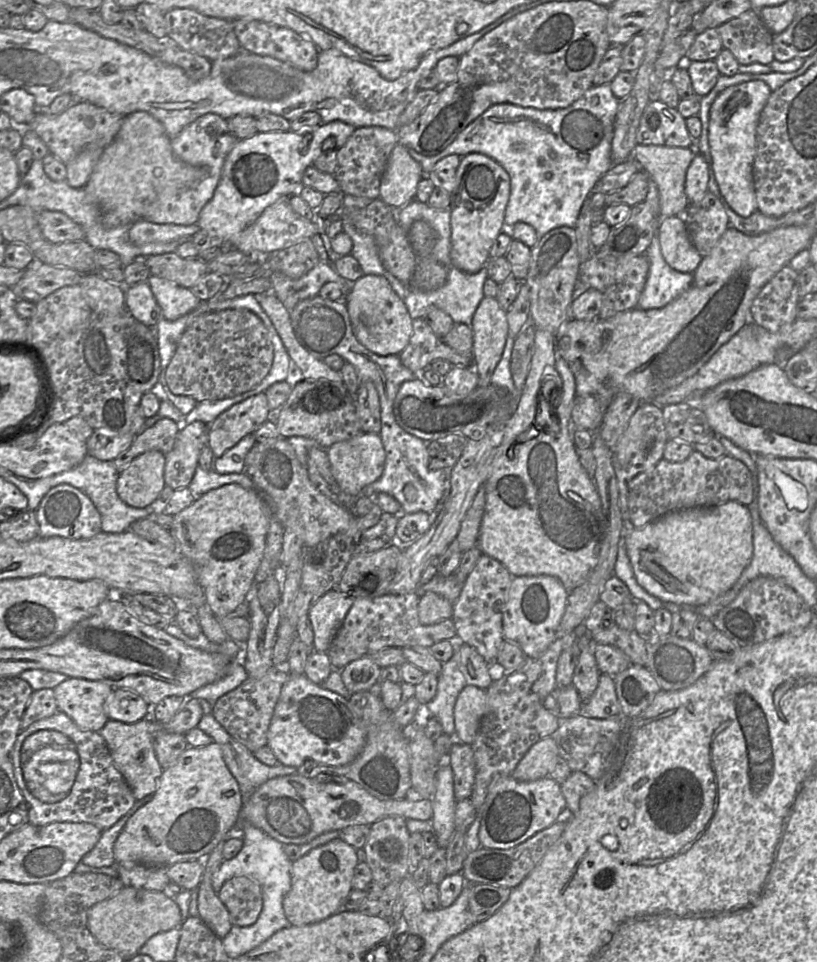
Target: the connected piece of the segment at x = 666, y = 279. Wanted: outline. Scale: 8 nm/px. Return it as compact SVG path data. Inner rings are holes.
M657 234L645 255L649 261L649 271L637 308L642 310L662 308L690 287L693 274L676 271L667 264L661 253Z

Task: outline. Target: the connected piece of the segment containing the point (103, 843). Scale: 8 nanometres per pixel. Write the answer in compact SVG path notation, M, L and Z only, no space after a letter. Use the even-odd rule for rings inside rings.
M125 814L113 826L103 830L94 848L82 858L81 862L95 868L114 865L116 863L113 852L114 843L130 817L131 814Z

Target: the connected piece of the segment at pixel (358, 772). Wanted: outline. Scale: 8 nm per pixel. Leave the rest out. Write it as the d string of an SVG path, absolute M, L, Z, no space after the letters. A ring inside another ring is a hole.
M368 691L352 694L349 703L353 714L366 724L367 737L361 753L354 761L343 766L321 765L313 760L307 760L298 767L297 773L307 778L315 778L322 772L342 776L357 783L379 800L405 799L411 788L411 777L409 744L403 735L403 728L394 720L392 711L383 705L380 697L374 696Z

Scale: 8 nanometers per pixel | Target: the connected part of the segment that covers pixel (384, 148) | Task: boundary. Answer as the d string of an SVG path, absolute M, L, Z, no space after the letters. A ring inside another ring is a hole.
M379 126L356 128L344 146L337 150L337 169L334 176L340 192L376 200L380 197L380 185L392 150L398 143L396 130Z

